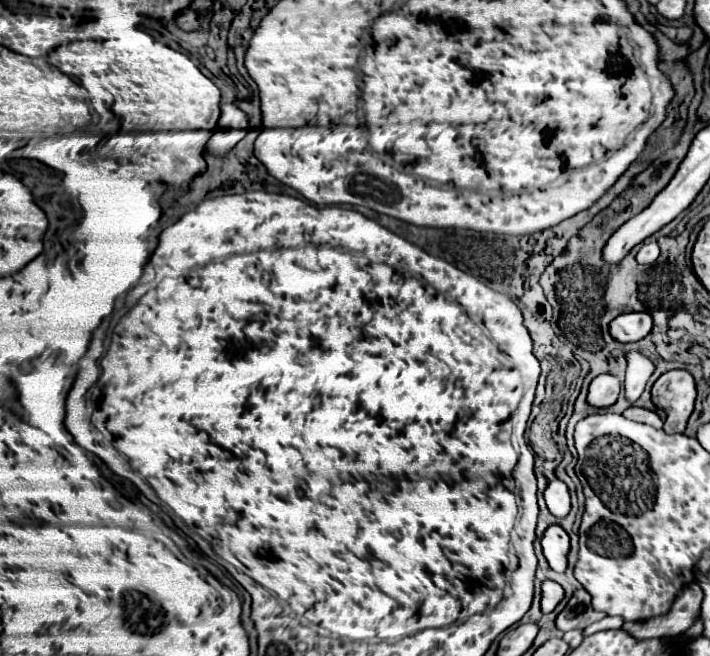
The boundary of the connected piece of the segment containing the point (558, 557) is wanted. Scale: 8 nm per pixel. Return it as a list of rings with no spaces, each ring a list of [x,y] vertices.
[[[550,526],[544,532],[542,548],[544,548],[544,556],[550,564],[550,568],[556,570],[556,572],[566,572],[568,552],[570,552],[570,538],[560,526]]]

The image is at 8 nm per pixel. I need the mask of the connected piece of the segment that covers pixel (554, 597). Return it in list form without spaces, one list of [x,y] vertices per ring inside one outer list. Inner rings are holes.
[[[546,580],[542,584],[542,612],[551,613],[564,598],[564,590],[560,584]]]

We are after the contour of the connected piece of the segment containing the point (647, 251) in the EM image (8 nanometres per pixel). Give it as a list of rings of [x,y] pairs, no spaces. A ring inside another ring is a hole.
[[[648,242],[648,244],[642,244],[642,248],[640,248],[636,260],[638,260],[640,264],[652,264],[658,256],[660,256],[658,244],[656,244],[656,242]]]

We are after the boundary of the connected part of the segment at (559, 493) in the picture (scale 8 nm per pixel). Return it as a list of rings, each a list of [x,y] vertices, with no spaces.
[[[550,480],[548,488],[544,492],[544,500],[546,506],[550,510],[550,514],[554,514],[556,518],[566,518],[570,512],[570,494],[568,494],[568,486],[562,480]]]

